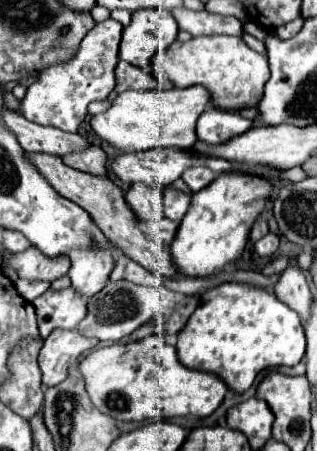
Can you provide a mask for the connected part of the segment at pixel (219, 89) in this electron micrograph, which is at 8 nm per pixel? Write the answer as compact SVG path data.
M198 36L190 42L174 42L166 50L162 64L164 76L176 86L200 84L210 94L210 104L222 110L240 110L256 106L264 96L264 84L270 78L266 56L254 52L236 36Z

